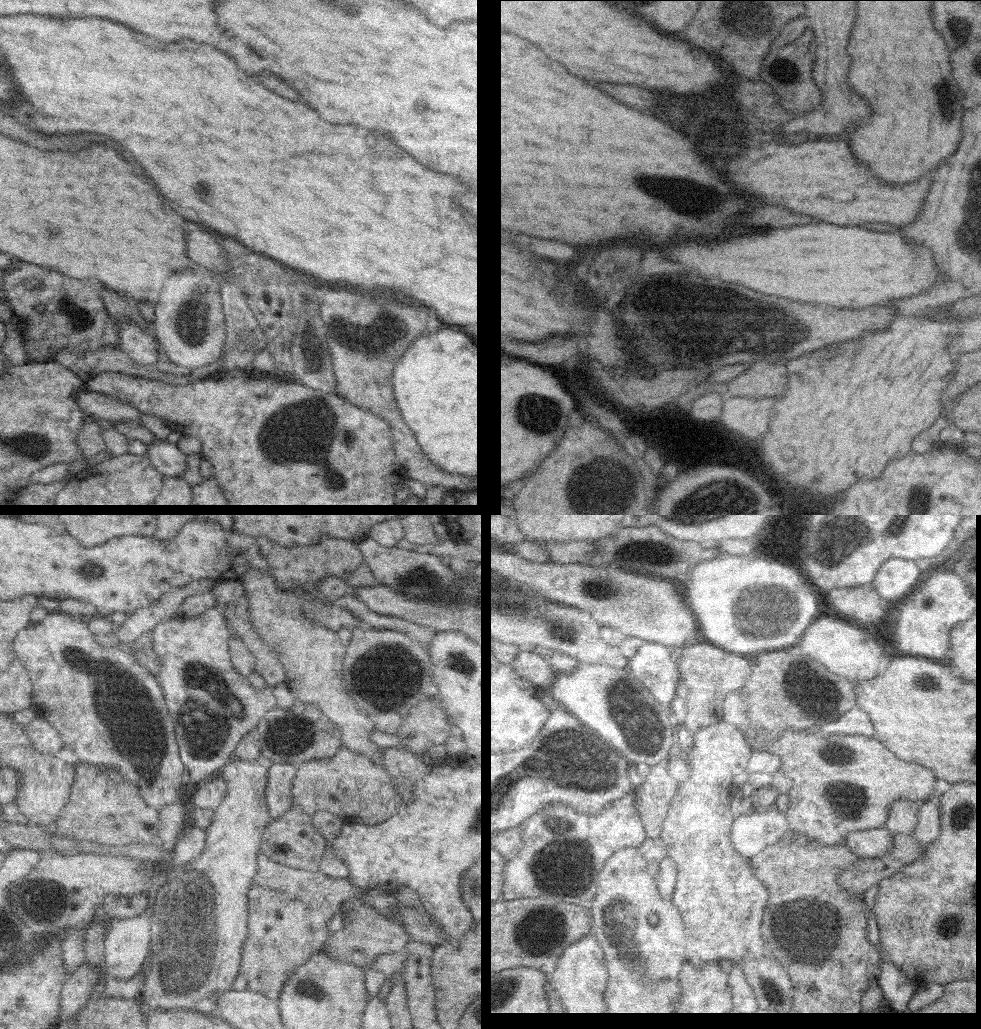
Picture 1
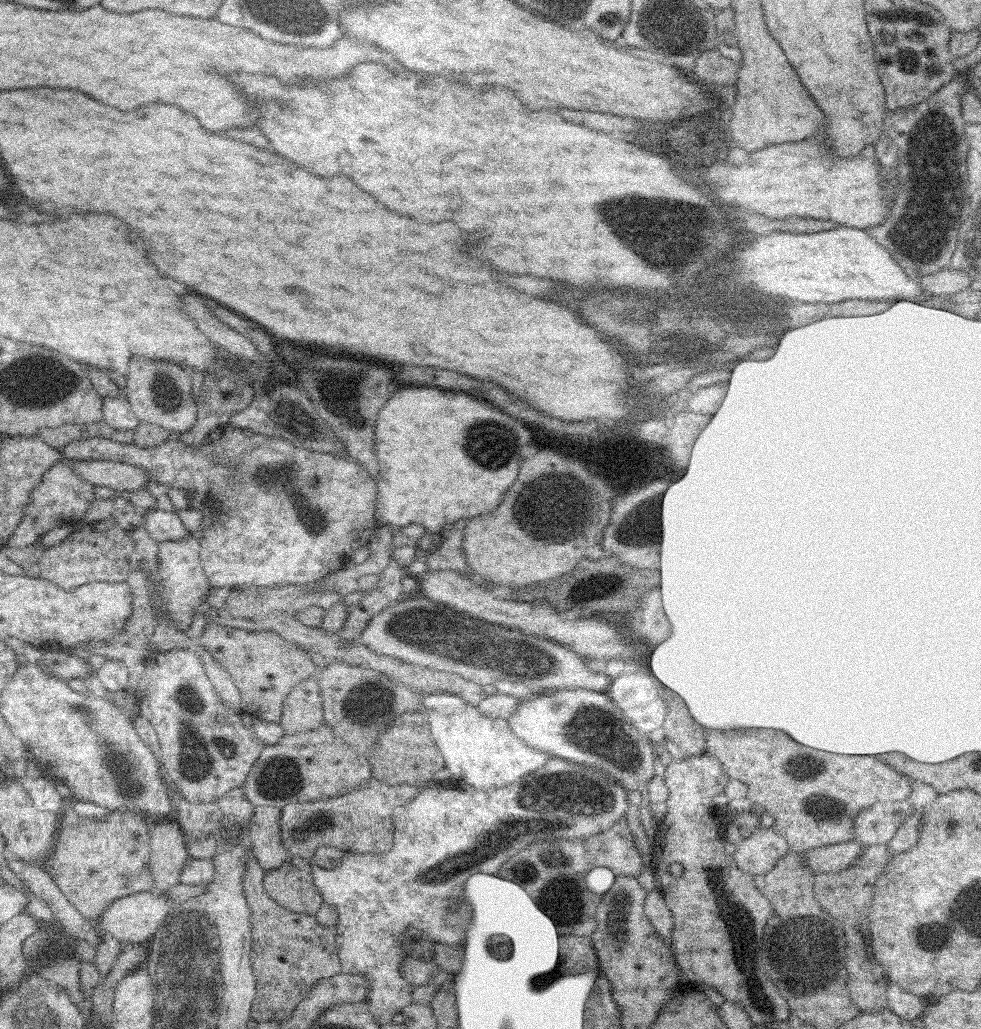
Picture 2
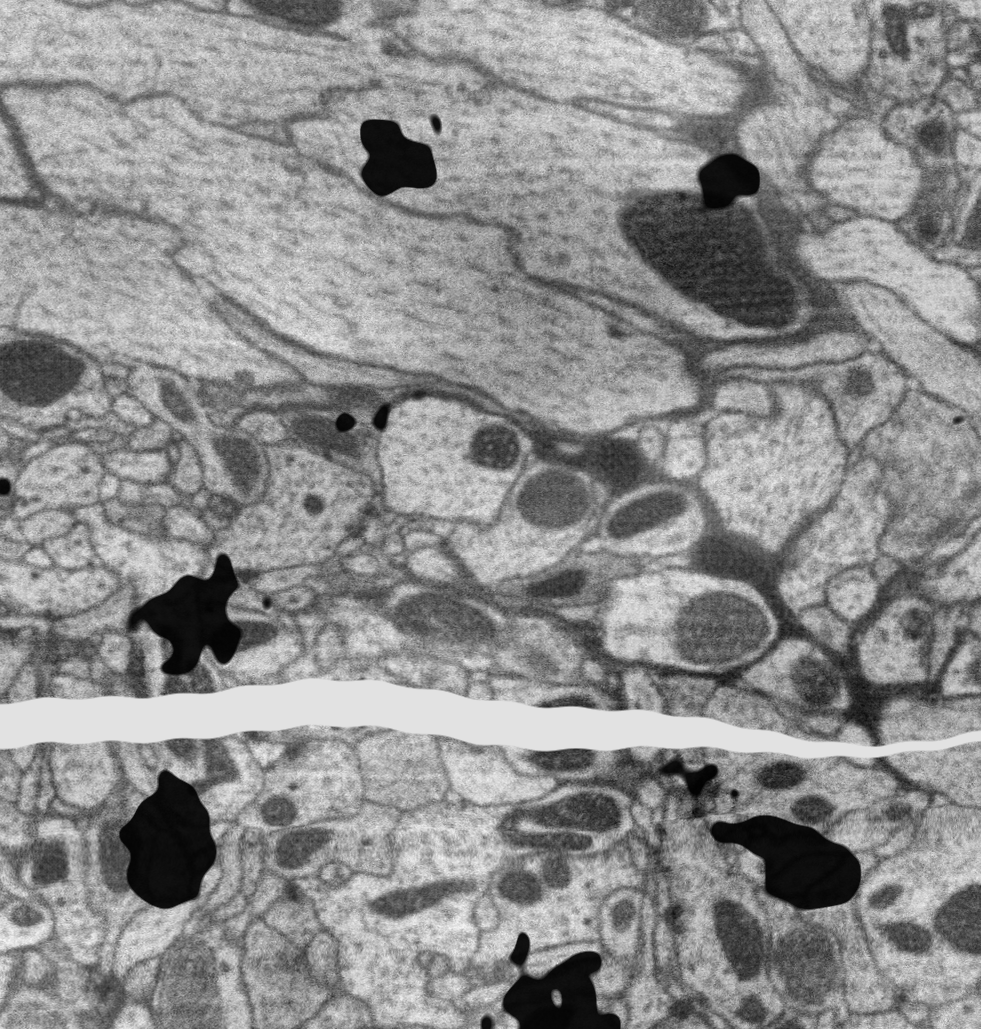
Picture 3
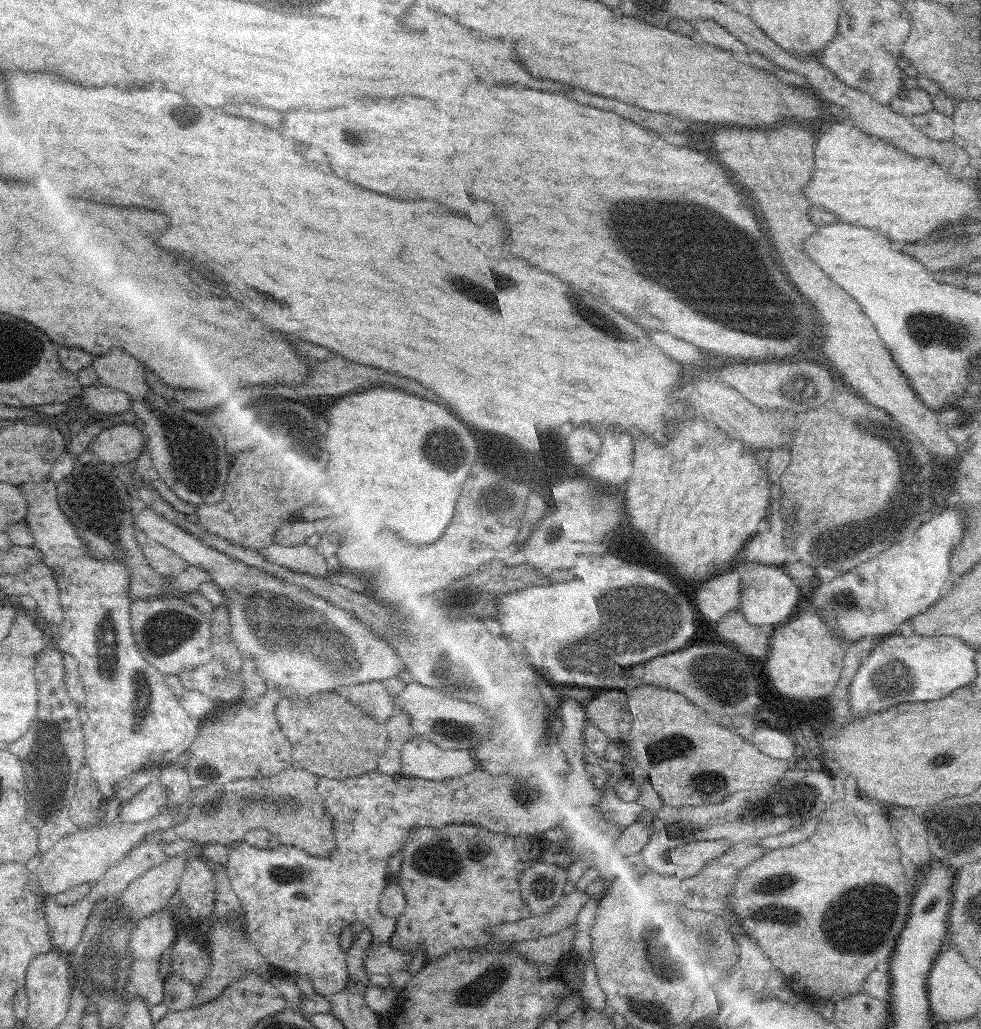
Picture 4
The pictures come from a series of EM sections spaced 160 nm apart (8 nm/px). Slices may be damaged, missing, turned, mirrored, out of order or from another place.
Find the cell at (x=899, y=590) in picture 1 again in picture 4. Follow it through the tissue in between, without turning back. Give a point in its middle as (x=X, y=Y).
(x=769, y=596)

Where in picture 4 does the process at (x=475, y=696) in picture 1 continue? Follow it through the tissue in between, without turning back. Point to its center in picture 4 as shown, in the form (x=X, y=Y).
(x=419, y=758)

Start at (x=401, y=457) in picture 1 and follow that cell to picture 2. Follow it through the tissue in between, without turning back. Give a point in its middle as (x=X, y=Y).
(x=346, y=392)

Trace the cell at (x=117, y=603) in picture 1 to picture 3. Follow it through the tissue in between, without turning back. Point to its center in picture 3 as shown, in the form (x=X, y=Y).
(x=55, y=594)

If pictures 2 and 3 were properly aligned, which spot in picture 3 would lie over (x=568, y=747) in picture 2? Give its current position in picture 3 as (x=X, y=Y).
(x=568, y=767)

